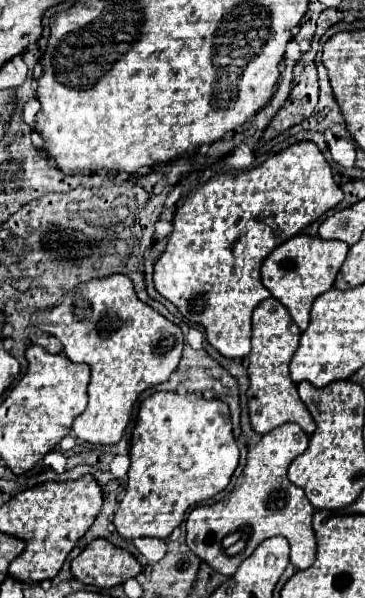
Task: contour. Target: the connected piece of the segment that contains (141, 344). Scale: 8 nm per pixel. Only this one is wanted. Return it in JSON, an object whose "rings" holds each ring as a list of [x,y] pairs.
{"rings":[[[120,273],[80,283],[56,307],[34,315],[32,325],[56,335],[64,345],[64,353],[74,363],[90,365],[90,401],[86,411],[74,419],[72,431],[78,439],[94,445],[118,443],[138,395],[168,381],[182,357],[182,329],[142,303],[136,297],[132,281]]]}

